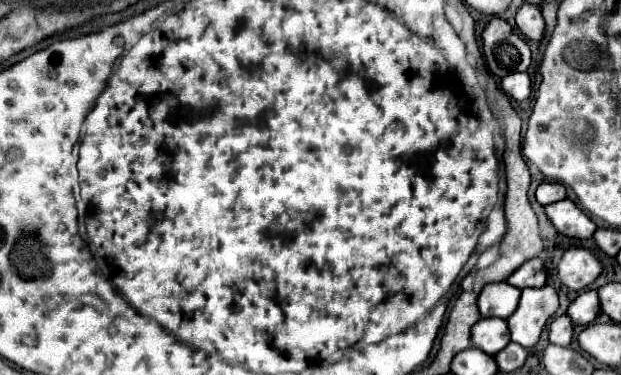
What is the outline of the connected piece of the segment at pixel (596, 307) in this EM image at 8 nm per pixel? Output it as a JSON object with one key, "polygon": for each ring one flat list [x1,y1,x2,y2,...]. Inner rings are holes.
{"polygon":[[584,291,580,293,568,307,568,317,576,323,576,325,588,325,592,323,600,313,600,299,598,299,598,291]]}

